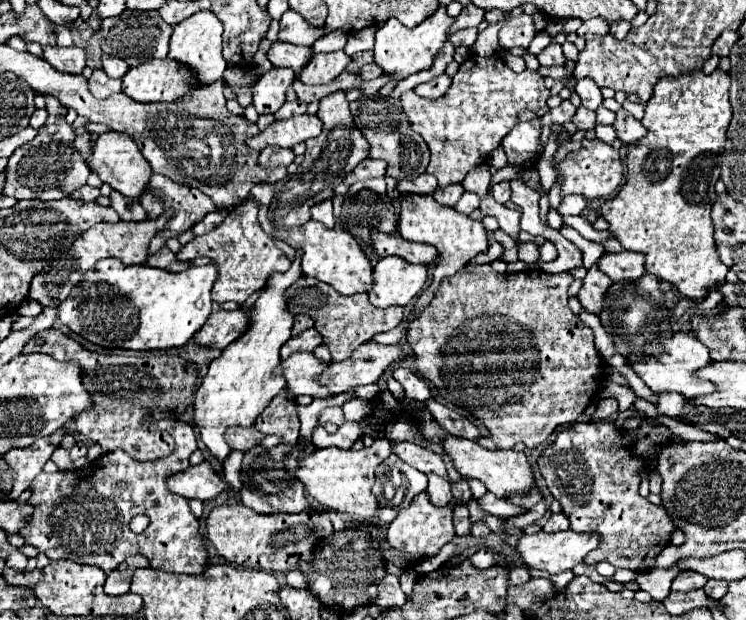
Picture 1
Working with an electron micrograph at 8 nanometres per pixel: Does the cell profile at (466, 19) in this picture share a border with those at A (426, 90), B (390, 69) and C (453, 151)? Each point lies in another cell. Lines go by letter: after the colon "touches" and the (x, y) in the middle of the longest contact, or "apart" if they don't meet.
A: apart
B: touches (449, 27)
C: apart

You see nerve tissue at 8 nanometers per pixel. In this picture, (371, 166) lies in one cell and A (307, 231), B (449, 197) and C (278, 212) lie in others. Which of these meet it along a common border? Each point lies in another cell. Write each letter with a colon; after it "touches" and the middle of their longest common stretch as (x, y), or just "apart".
A: apart
B: apart
C: touches (353, 168)

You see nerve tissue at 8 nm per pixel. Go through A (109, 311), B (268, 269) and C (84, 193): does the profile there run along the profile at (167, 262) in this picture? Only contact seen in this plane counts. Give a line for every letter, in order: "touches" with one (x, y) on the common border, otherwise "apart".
A: touches (165, 270)
B: touches (180, 259)
C: apart

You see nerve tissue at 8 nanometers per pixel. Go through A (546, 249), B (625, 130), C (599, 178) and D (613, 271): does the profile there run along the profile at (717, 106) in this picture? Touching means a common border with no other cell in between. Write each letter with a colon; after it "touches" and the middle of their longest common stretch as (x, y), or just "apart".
A: apart
B: touches (643, 137)
C: touches (625, 169)
D: touches (642, 255)

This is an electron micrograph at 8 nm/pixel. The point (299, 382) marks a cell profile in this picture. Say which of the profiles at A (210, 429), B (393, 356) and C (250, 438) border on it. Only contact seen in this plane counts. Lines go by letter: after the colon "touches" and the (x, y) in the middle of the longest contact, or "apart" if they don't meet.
A: touches (280, 374)
B: touches (322, 385)
C: apart

